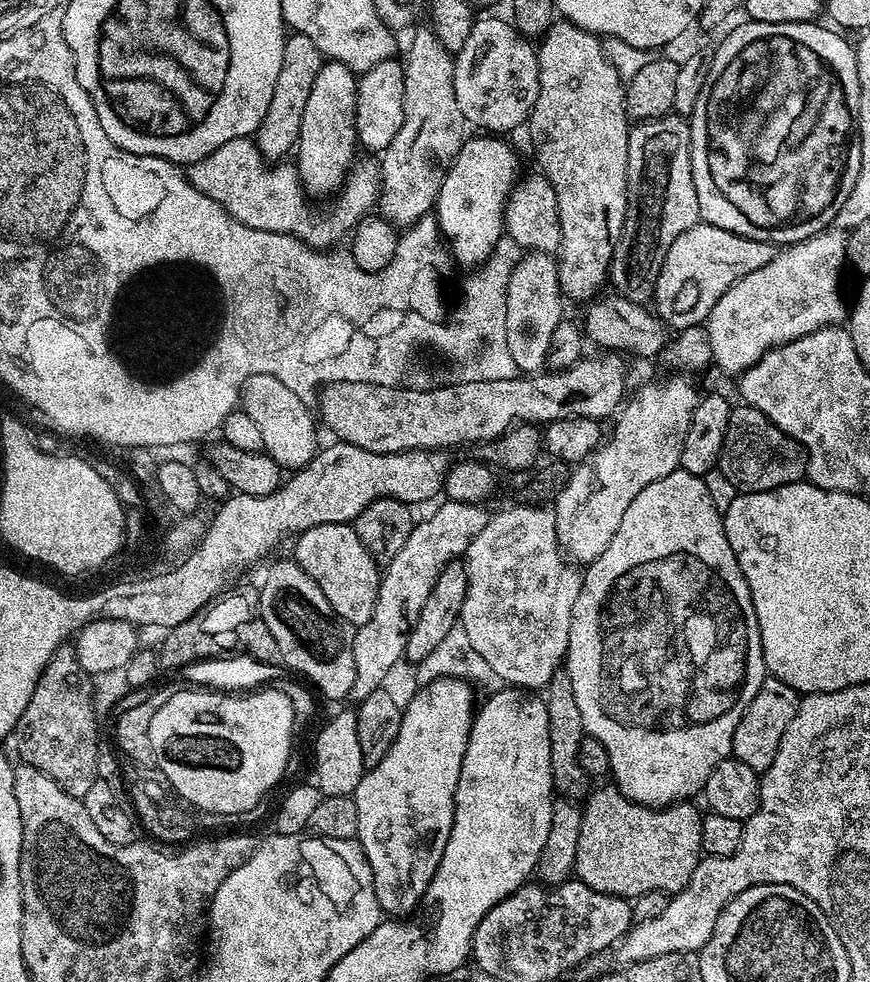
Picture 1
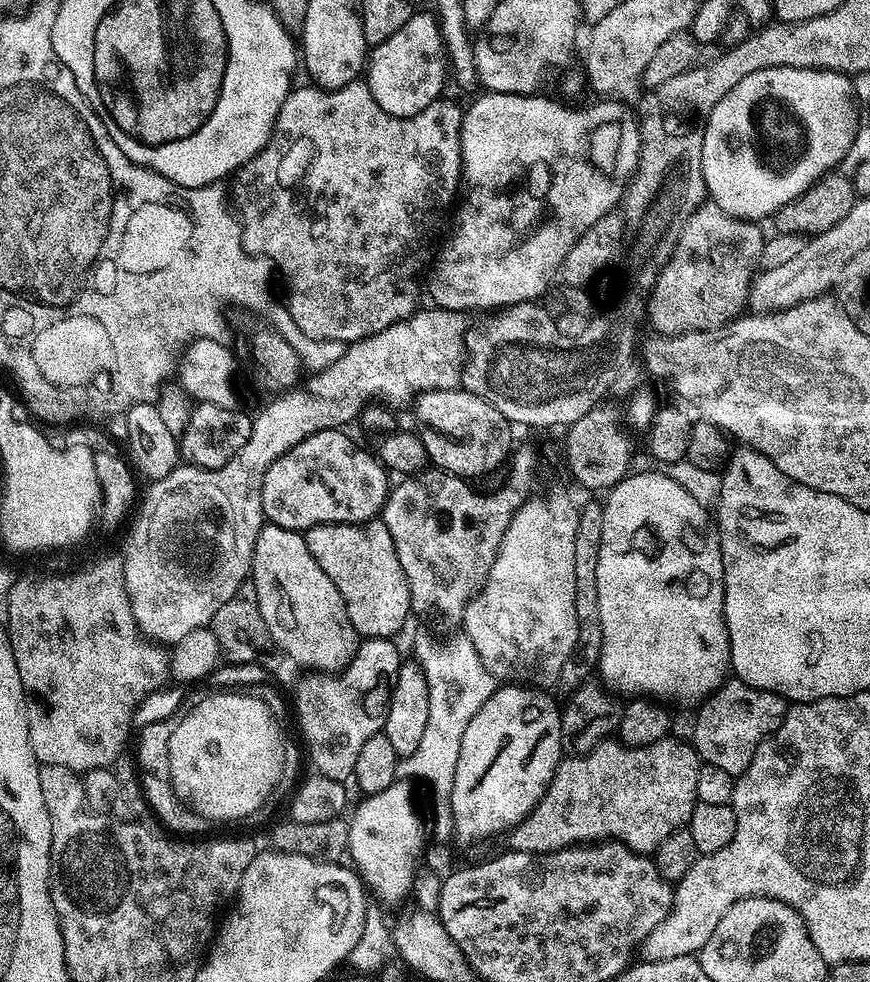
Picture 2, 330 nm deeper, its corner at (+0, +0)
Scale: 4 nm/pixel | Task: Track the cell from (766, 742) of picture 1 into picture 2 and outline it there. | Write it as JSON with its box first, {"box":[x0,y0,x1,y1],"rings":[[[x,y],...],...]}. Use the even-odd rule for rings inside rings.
{"box":[690,678,786,778],"rings":[[[735,678],[725,680],[700,706],[692,724],[690,743],[703,763],[718,766],[718,770],[726,770],[733,778],[742,776],[750,762],[754,762],[758,746],[782,726],[786,711],[786,701],[778,694]]]}

